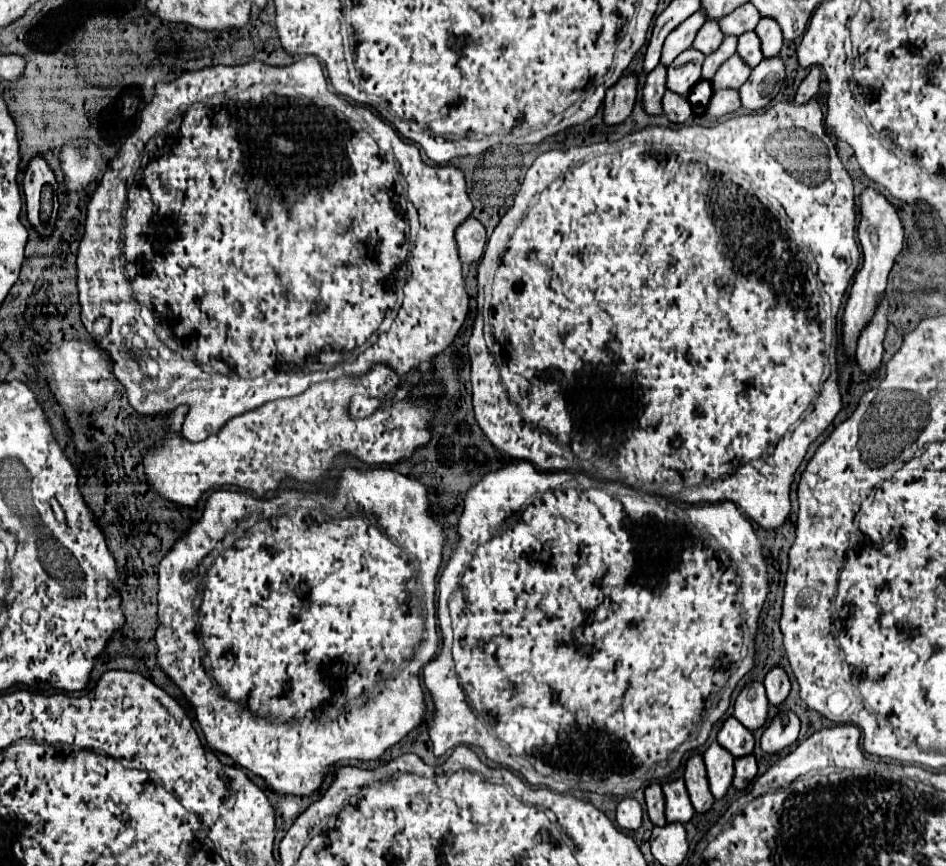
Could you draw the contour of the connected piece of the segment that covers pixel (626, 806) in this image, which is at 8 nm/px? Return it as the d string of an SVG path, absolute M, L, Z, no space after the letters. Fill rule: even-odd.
M622 798L616 808L616 822L620 828L636 830L642 824L642 804L634 798Z

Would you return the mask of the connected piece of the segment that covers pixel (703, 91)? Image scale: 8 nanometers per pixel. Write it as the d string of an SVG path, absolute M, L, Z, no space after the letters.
M700 80L700 82L692 88L692 92L690 92L690 96L688 96L688 100L690 100L692 110L694 110L696 116L704 116L710 98L712 98L712 86L710 86L710 82L708 82L708 80Z

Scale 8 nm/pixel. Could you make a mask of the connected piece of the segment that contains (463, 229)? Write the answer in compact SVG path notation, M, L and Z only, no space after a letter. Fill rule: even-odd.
M468 216L456 228L456 242L458 242L458 250L460 250L462 260L478 262L482 258L482 254L484 254L486 230L474 216Z

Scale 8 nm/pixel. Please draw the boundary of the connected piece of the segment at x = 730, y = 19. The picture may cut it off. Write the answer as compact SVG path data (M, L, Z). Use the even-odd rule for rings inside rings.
M746 2L742 6L738 6L734 12L726 14L720 18L720 30L726 34L726 36L740 36L748 30L754 30L756 24L760 20L760 12L758 8L754 8L752 2Z

